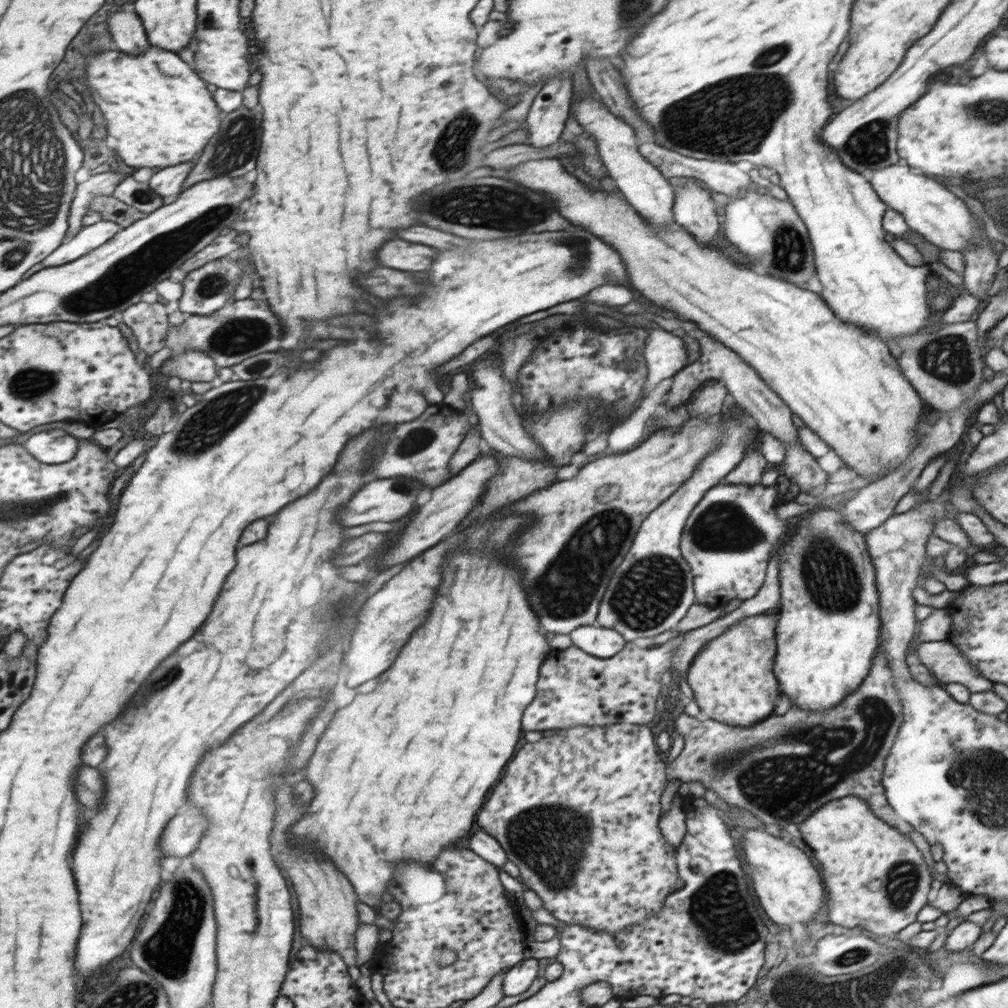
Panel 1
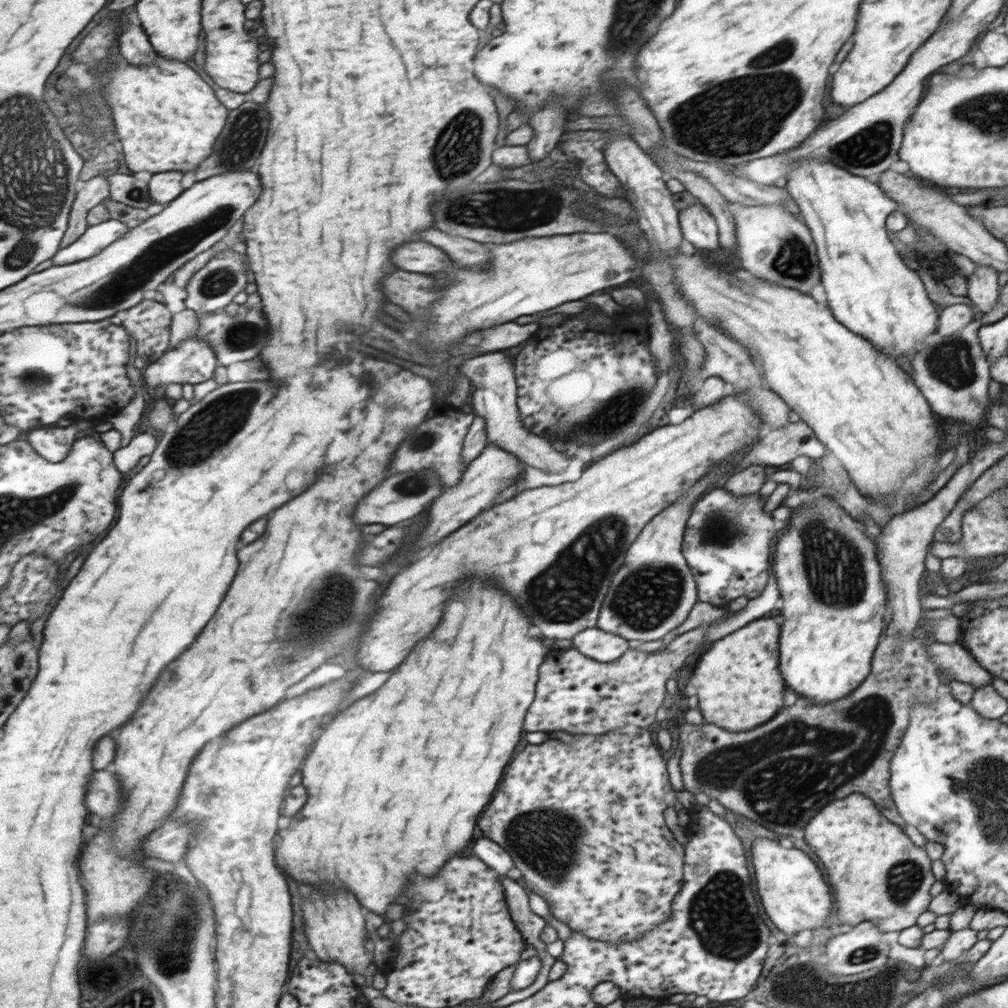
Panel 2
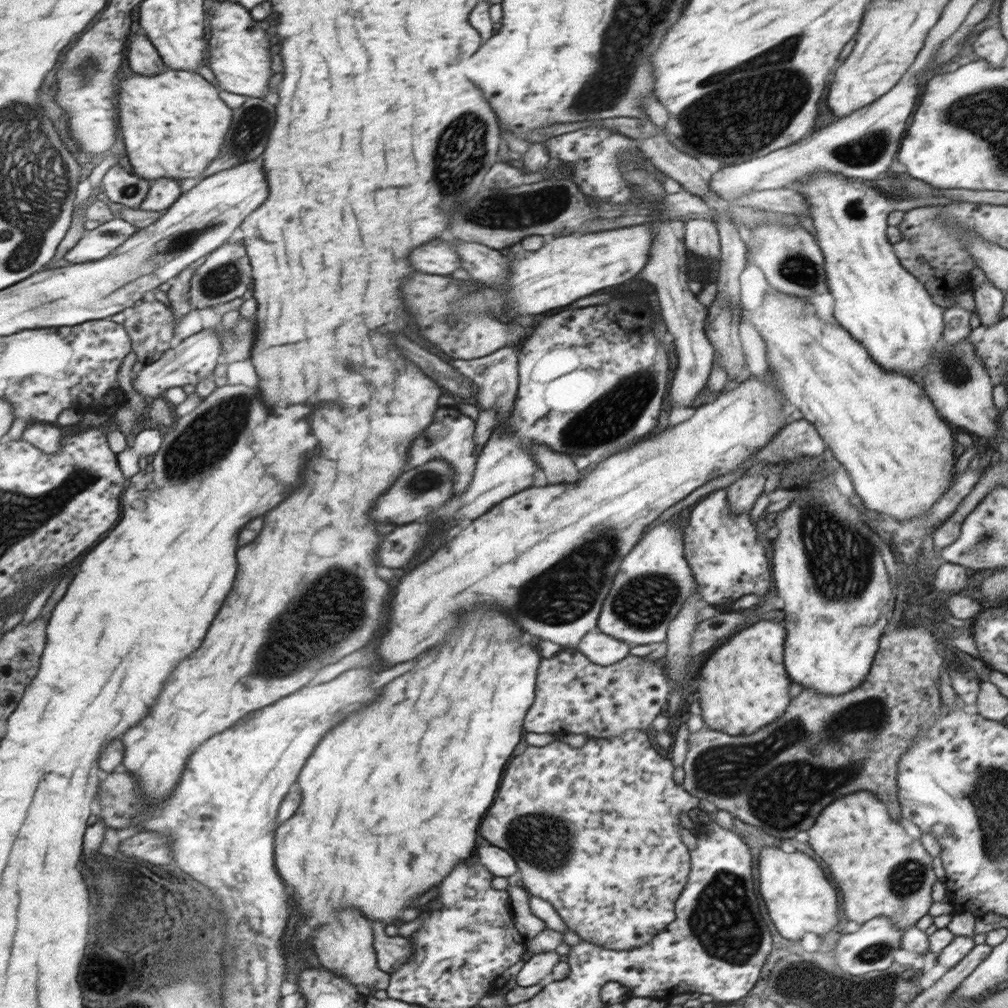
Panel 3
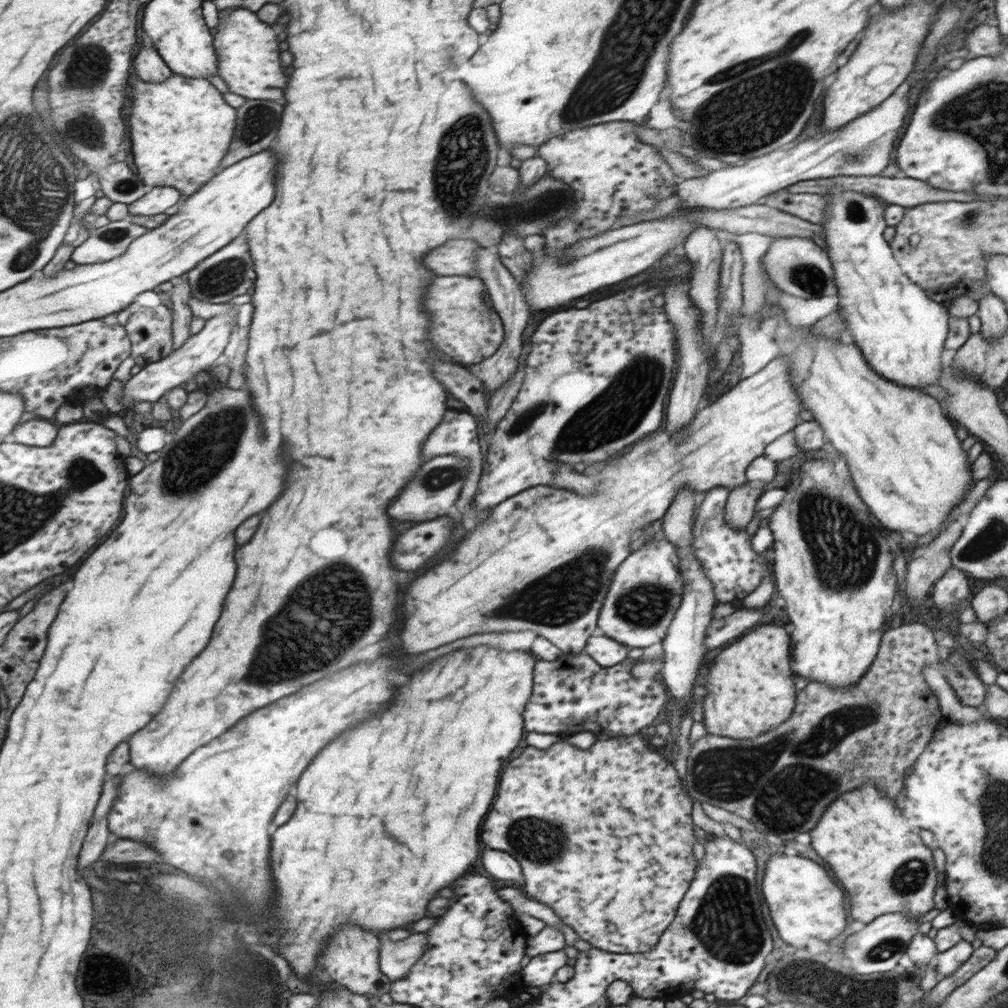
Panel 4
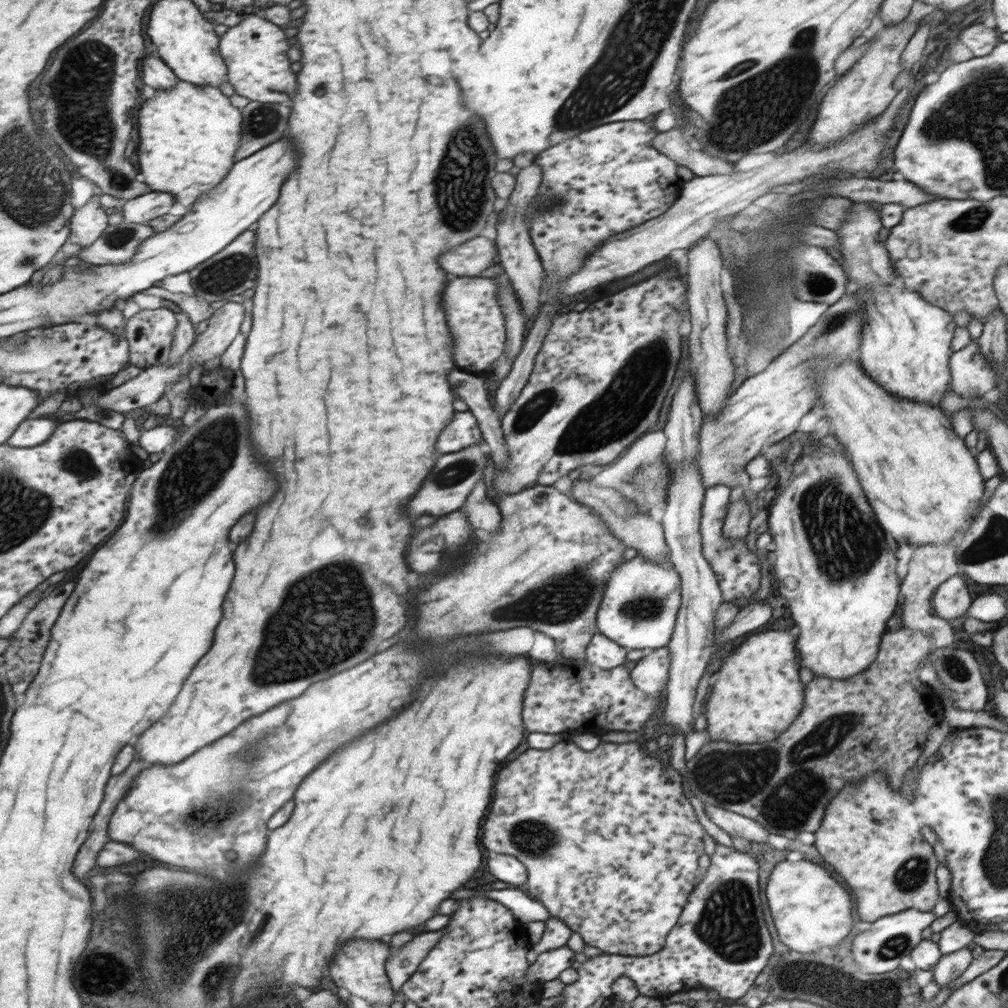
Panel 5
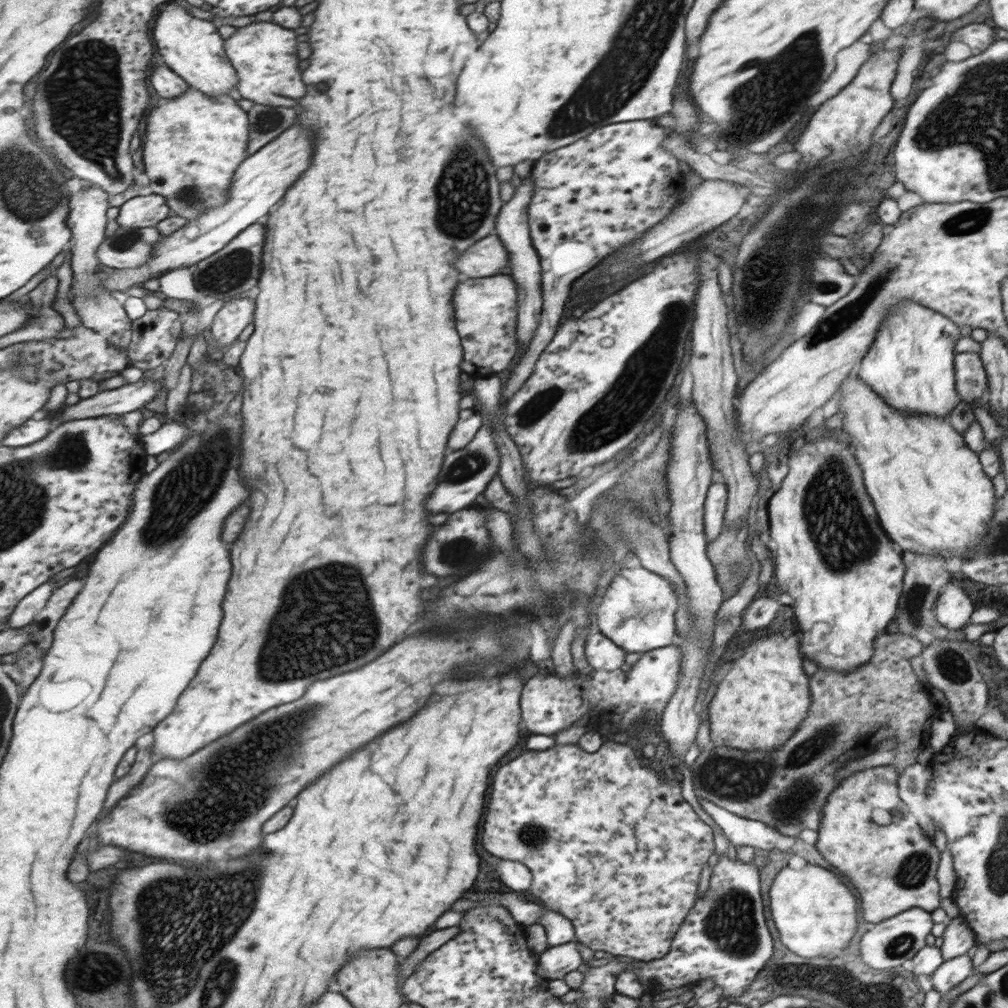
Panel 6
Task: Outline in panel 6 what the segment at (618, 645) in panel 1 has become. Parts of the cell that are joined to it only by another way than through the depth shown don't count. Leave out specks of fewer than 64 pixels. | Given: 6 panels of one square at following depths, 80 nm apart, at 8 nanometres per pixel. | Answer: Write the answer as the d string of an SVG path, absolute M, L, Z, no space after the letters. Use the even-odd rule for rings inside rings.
M602 633L588 635L584 649L586 661L595 670L612 672L619 669L627 656L622 648Z

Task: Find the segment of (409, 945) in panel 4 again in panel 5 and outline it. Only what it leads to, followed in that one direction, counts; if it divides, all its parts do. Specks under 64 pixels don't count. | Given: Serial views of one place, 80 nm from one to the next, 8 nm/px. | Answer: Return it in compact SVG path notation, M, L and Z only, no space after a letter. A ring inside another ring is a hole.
M443 930L438 932L416 932L415 937L399 949L391 948L391 957L387 960L387 975L394 992L400 992L400 987L412 976L423 958L436 946L442 938Z

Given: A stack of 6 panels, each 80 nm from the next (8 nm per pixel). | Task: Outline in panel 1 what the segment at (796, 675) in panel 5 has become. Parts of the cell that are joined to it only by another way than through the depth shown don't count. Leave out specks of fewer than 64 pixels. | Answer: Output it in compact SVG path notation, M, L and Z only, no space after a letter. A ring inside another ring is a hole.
M752 616L744 622L736 624L726 634L714 638L710 644L705 644L694 657L694 661L687 670L687 683L693 690L696 704L698 704L705 718L717 720L732 726L752 726L772 714L776 708L776 700L780 700L778 680L772 672L774 656L776 656L776 618L774 616Z

